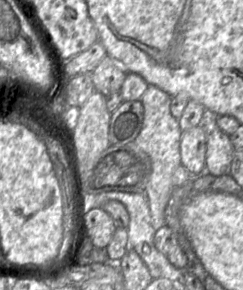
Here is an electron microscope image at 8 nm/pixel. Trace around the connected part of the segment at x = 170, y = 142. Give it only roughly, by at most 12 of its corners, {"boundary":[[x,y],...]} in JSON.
{"boundary":[[148,85],[132,143],[151,161],[145,194],[152,225],[165,210],[181,165],[183,131],[171,96]]}

